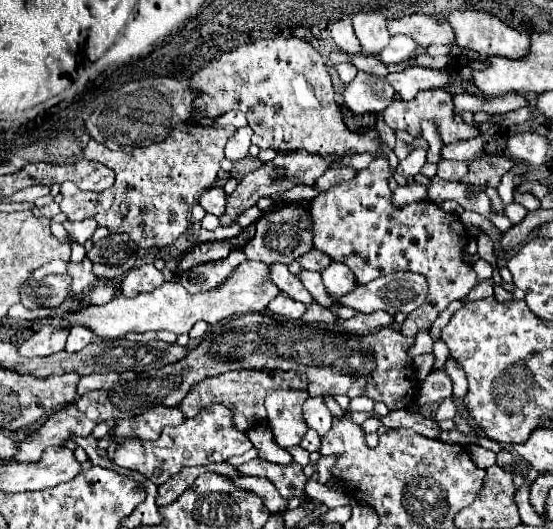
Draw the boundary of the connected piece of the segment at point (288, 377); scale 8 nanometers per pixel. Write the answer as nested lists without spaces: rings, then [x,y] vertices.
[[[304,369],[300,371],[283,371],[275,370],[234,370],[224,373],[224,375],[216,375],[212,379],[204,379],[200,385],[192,387],[192,391],[186,395],[186,399],[182,399],[180,403],[180,411],[186,417],[194,417],[202,407],[208,405],[224,405],[232,411],[232,423],[238,427],[238,431],[248,433],[250,429],[258,427],[258,425],[266,425],[266,407],[264,407],[264,399],[270,391],[276,389],[307,389],[308,378]]]

